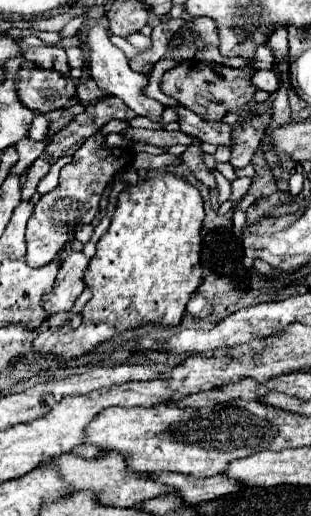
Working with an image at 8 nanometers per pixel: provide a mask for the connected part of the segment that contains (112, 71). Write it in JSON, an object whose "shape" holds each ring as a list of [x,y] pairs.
{"shape":[[[101,24],[91,26],[91,28],[87,30],[87,34],[85,34],[85,44],[87,44],[87,48],[89,48],[89,58],[91,58],[91,60],[89,60],[89,66],[91,66],[89,72],[91,72],[93,80],[97,82],[97,86],[99,86],[103,92],[121,98],[135,114],[147,116],[149,120],[159,122],[159,120],[161,120],[161,114],[163,114],[163,110],[165,110],[165,106],[159,104],[157,100],[153,100],[153,98],[149,98],[149,96],[143,94],[143,88],[147,86],[147,76],[143,76],[143,74],[139,74],[139,72],[135,72],[135,70],[129,68],[129,60],[125,58],[125,54],[123,54],[117,46],[111,44],[109,34],[107,34],[107,28],[103,28]]]}

